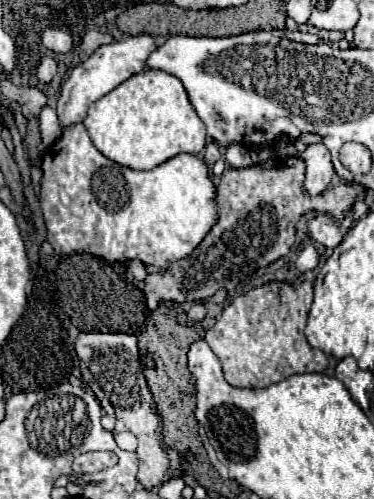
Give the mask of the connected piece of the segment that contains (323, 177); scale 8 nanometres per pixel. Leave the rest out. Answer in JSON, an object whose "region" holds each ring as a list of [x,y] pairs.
{"region":[[[319,142],[319,144],[307,146],[307,150],[299,158],[303,158],[307,164],[303,192],[307,196],[323,194],[331,182],[331,176],[333,176],[333,164],[331,164],[329,150]]]}

